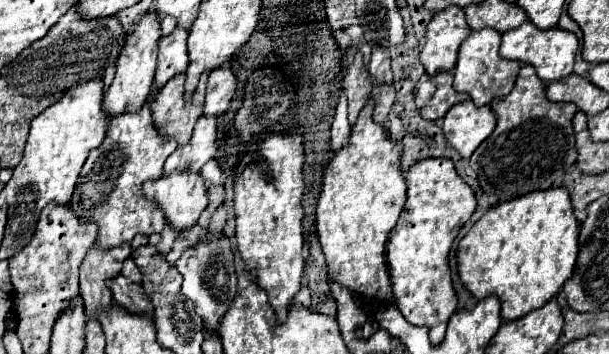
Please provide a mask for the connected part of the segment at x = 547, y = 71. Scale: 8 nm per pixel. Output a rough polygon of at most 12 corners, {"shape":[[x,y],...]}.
{"shape":[[531,21],[503,33],[499,53],[545,83],[573,73],[579,41]]}

